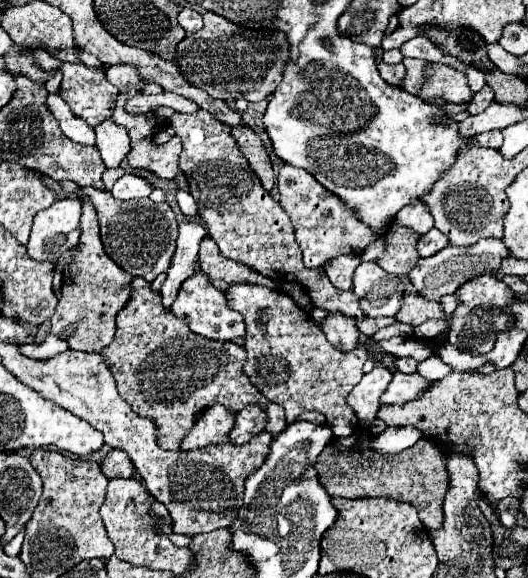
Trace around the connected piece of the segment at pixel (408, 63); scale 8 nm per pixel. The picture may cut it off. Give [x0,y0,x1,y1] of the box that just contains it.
[401,59,421,97]

